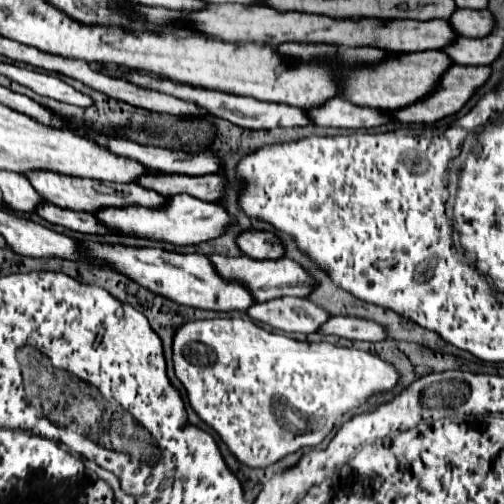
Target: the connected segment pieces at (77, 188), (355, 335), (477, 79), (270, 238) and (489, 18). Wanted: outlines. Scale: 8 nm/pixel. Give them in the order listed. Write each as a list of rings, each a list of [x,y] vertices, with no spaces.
[[[33,171],[27,173],[27,179],[35,187],[35,191],[45,197],[51,205],[57,205],[61,209],[71,209],[71,211],[85,211],[85,213],[97,213],[99,209],[107,207],[149,207],[149,209],[159,209],[167,205],[167,197],[141,187],[139,183],[129,183],[129,185],[119,185],[119,183],[105,183],[105,181],[95,181],[95,179],[79,179],[79,177],[67,177],[51,171]]]
[[[331,317],[319,333],[321,335],[333,333],[351,341],[371,341],[371,343],[387,339],[387,329],[381,323],[363,317]]]
[[[453,65],[451,69],[447,69],[447,73],[443,75],[439,87],[435,89],[435,93],[431,93],[427,99],[415,103],[415,105],[409,105],[409,107],[403,107],[399,111],[393,113],[393,117],[401,123],[435,123],[443,117],[449,117],[449,115],[455,115],[457,111],[463,109],[463,105],[471,99],[471,95],[483,87],[487,83],[487,79],[491,77],[491,67],[463,67],[463,65]]]
[[[245,231],[237,237],[237,245],[251,259],[281,259],[285,255],[281,239],[269,231]]]
[[[459,9],[459,11],[453,13],[453,17],[449,19],[449,23],[457,31],[457,35],[461,33],[461,37],[471,37],[471,39],[487,37],[495,29],[493,13],[487,11],[487,9],[485,11]]]

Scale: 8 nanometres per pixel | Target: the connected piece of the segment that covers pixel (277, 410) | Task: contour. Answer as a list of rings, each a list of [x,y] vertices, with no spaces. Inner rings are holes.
[[[243,312],[234,313],[233,317],[189,321],[187,325],[181,325],[181,329],[175,331],[175,337],[173,337],[173,367],[175,367],[177,379],[183,383],[185,391],[187,391],[187,399],[189,399],[189,405],[193,407],[193,411],[199,415],[199,419],[205,425],[209,425],[221,437],[221,441],[235,455],[235,459],[239,463],[247,465],[249,469],[265,469],[265,467],[281,461],[285,455],[295,453],[303,447],[317,447],[331,433],[331,429],[335,427],[335,423],[341,415],[345,415],[351,409],[357,409],[359,405],[369,401],[375,393],[385,393],[385,391],[395,389],[399,383],[399,377],[401,377],[399,371],[391,363],[387,363],[387,361],[383,361],[383,359],[379,359],[367,351],[361,351],[355,347],[337,347],[337,345],[331,345],[325,341],[311,341],[311,343],[309,341],[297,341],[287,333],[275,333],[267,326],[253,323],[251,318]]]

